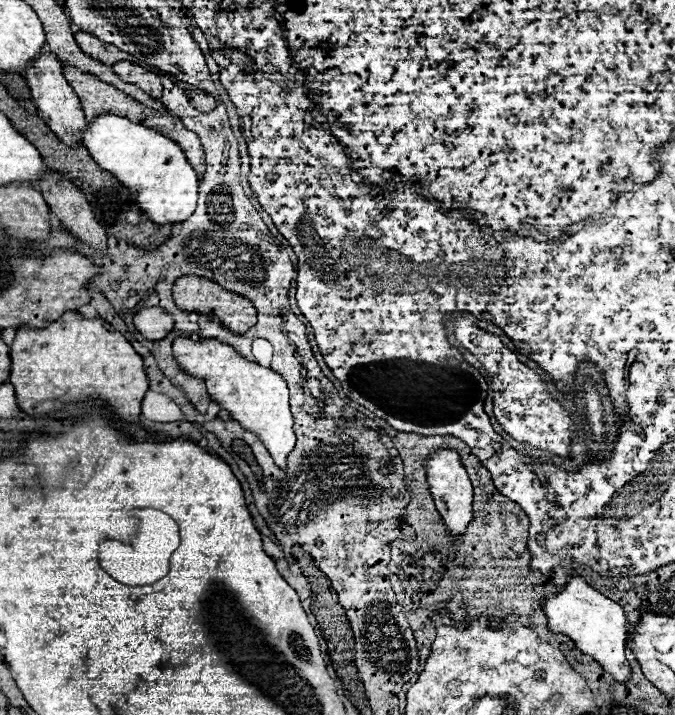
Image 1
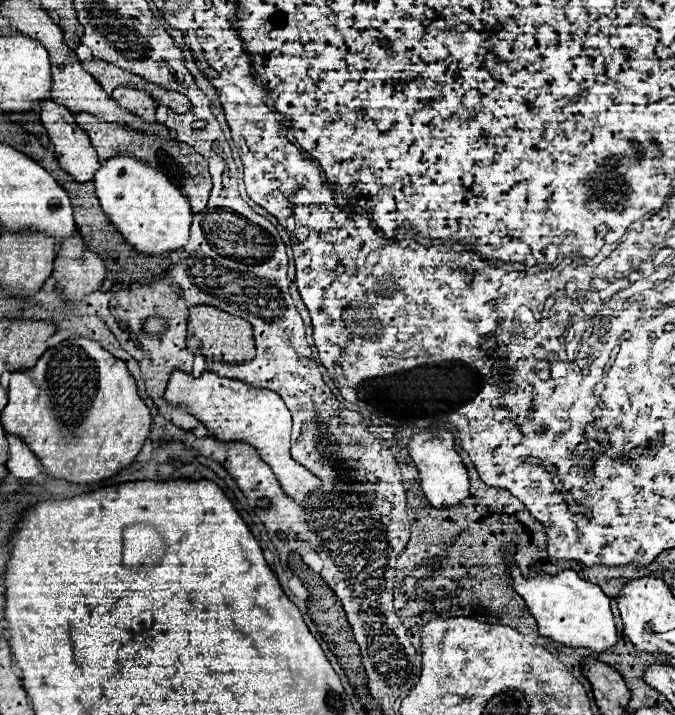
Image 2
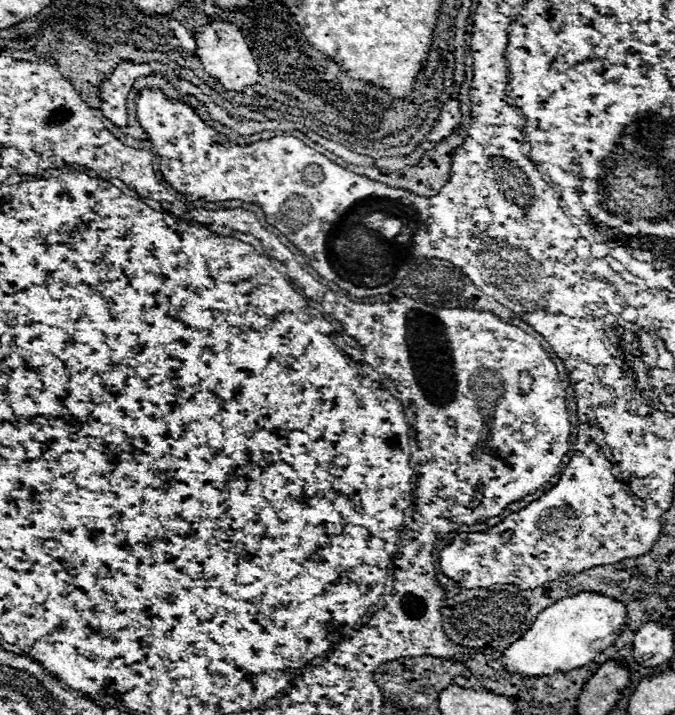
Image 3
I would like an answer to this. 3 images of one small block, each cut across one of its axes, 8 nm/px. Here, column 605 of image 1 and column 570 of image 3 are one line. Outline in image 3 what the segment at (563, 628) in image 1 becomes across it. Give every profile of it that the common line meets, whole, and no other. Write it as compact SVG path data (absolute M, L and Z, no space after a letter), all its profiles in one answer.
M580 592L576 596L560 598L556 604L538 612L532 628L516 642L512 642L502 662L508 672L528 676L552 674L556 670L574 670L592 662L604 648L616 640L616 632L628 620L628 610L620 600L612 600L598 592Z

